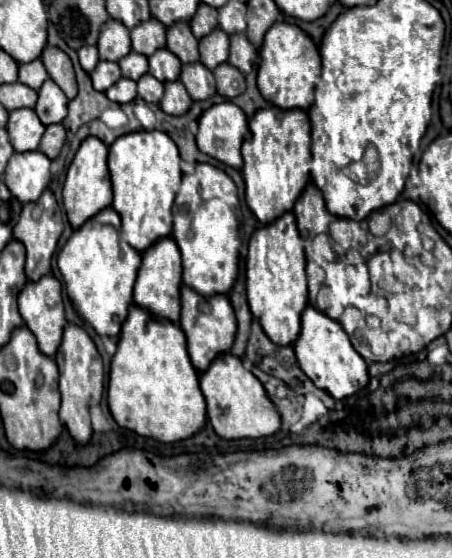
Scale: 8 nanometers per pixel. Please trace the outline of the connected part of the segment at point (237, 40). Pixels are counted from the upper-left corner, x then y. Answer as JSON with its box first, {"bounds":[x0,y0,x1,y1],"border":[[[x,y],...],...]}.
{"bounds":[229,33,257,73],"border":[[[235,33],[231,35],[231,53],[229,53],[229,63],[235,65],[241,73],[251,73],[253,63],[257,59],[257,49],[253,43],[249,43],[249,39],[245,37],[245,33]]]}

